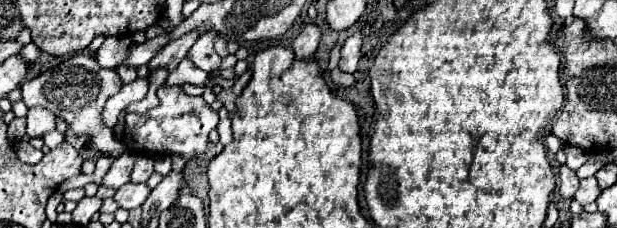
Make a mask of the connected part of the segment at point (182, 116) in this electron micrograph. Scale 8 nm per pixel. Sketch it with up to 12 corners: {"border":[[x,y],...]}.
{"border":[[181,86],[127,114],[125,148],[199,158],[219,114]]}

